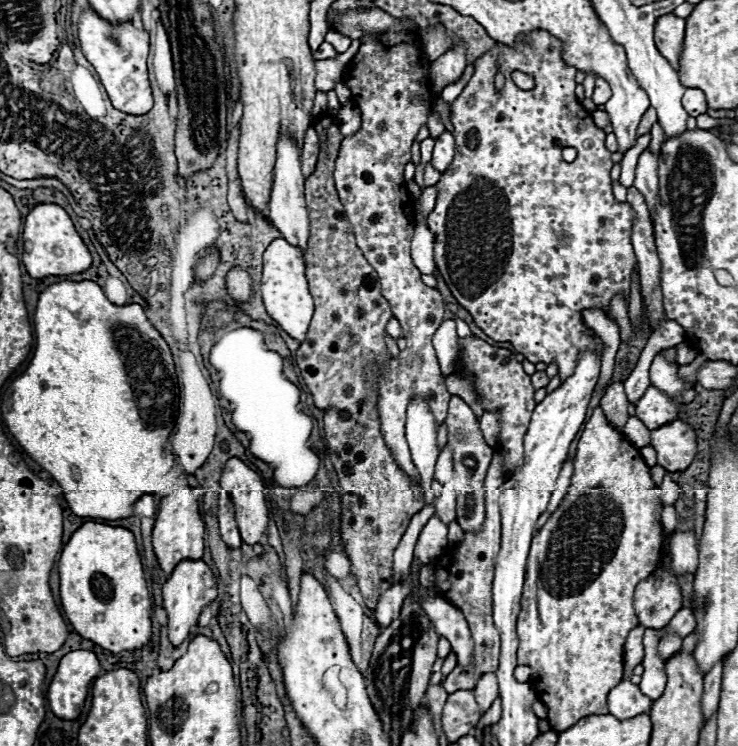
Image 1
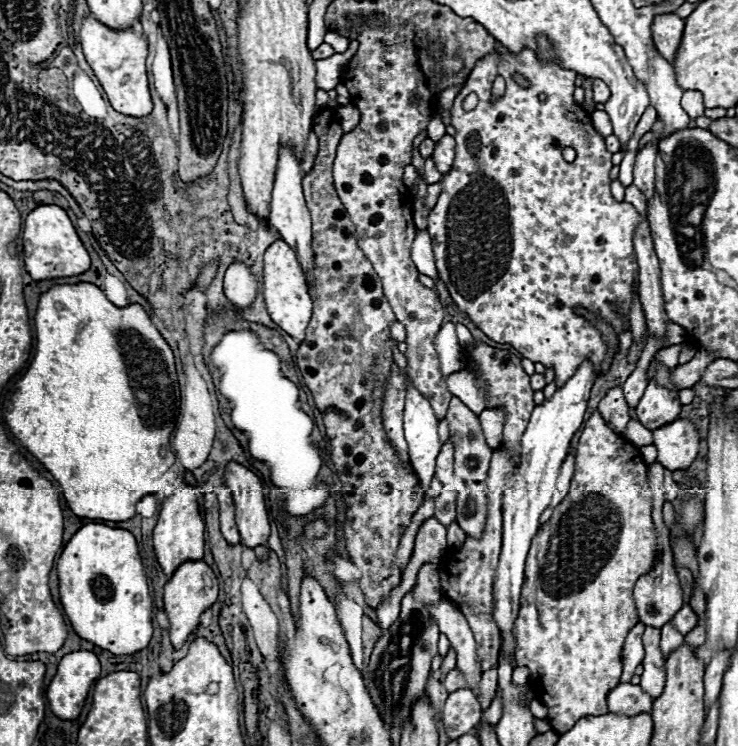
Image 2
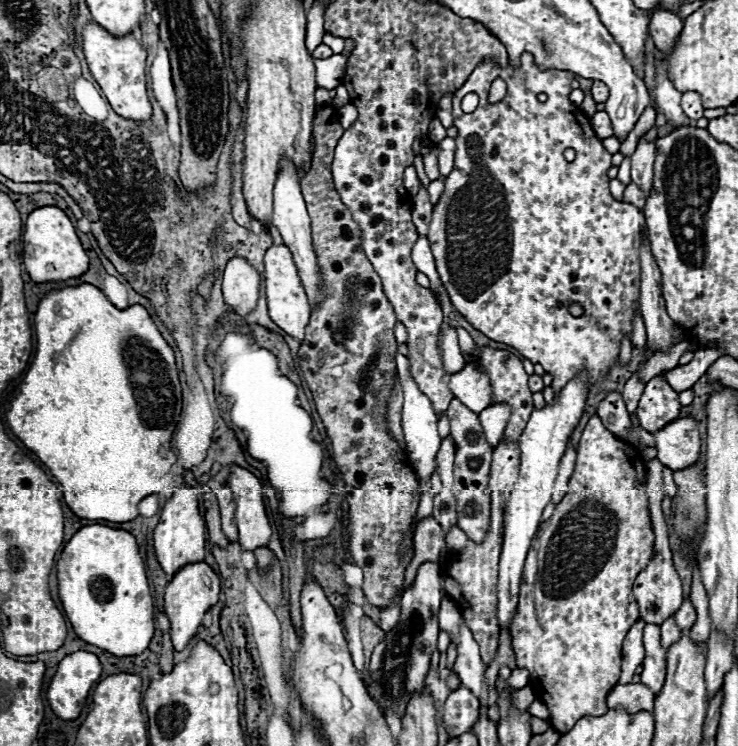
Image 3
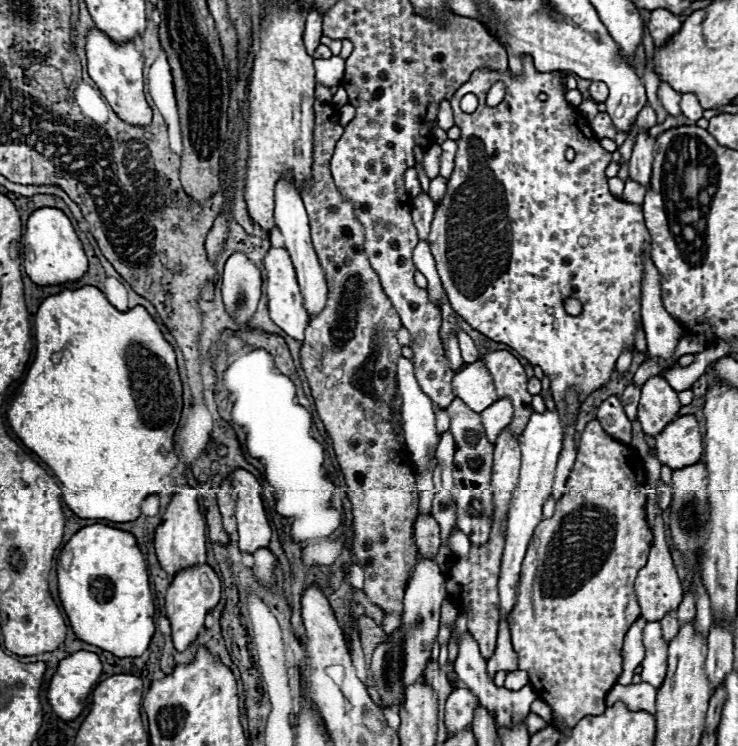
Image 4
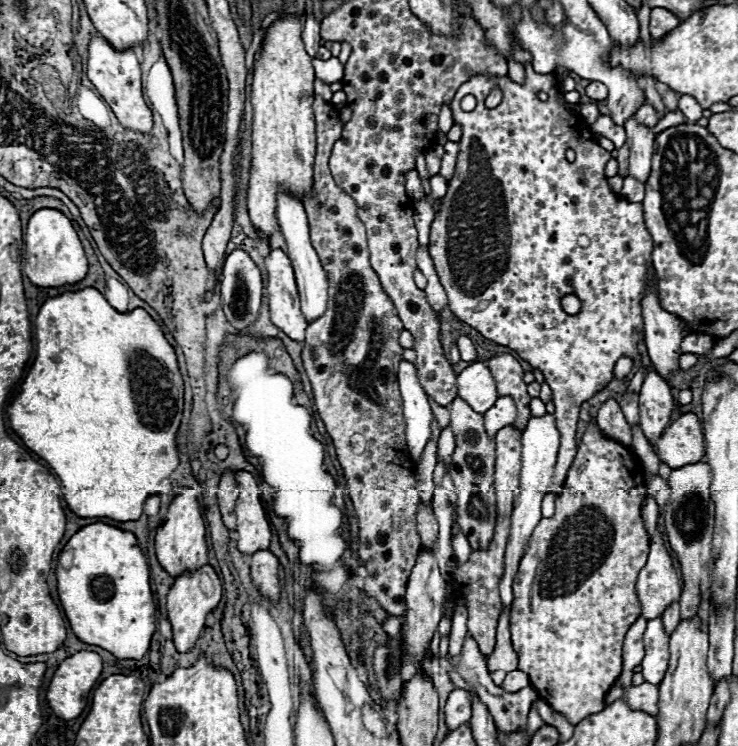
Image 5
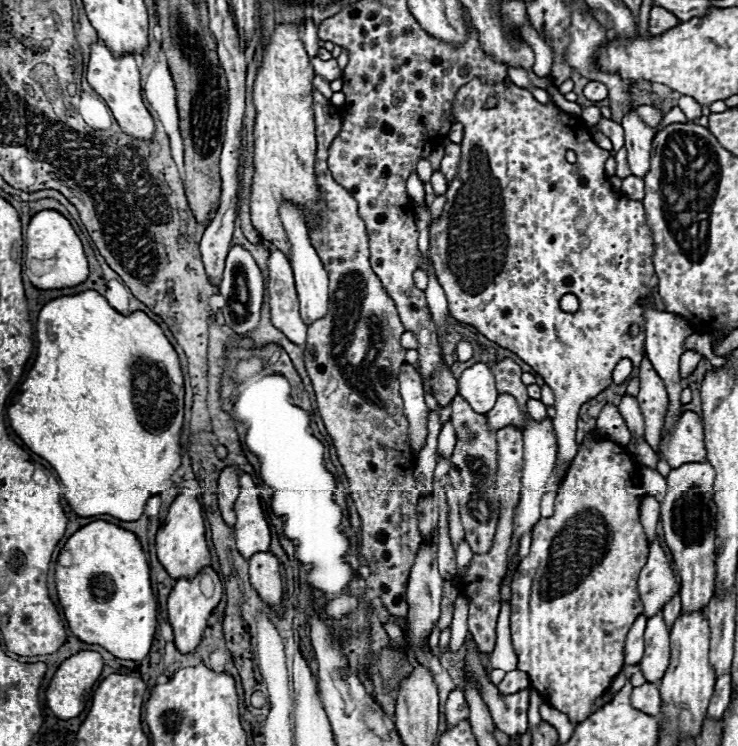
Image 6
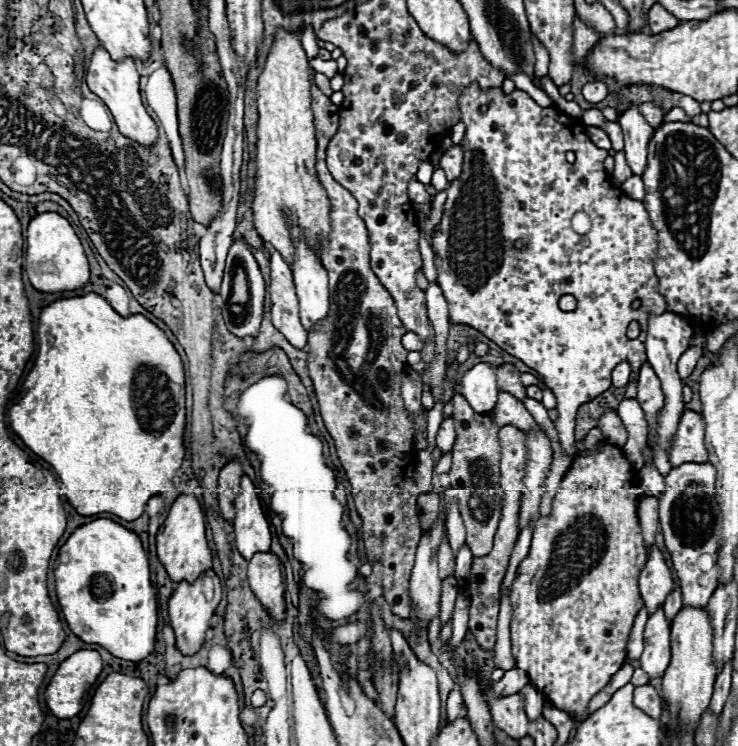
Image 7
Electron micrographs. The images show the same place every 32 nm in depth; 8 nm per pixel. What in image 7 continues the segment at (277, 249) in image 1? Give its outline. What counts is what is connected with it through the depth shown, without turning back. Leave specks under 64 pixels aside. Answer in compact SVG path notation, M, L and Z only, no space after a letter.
M278 252L270 258L270 302L272 302L272 324L286 336L286 340L302 350L306 346L308 332L300 324L298 298L292 282L292 270Z

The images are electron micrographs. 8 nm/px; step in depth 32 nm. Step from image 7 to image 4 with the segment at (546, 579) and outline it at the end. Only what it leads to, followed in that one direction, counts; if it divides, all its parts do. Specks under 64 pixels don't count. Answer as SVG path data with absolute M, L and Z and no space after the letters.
M592 420L586 426L586 430L582 432L582 438L578 444L578 456L572 466L566 490L560 494L560 498L556 502L556 512L552 518L546 518L536 526L530 546L526 550L526 556L522 560L520 580L516 586L516 604L514 604L514 610L510 612L510 620L508 620L510 632L512 632L512 644L518 654L518 668L526 670L530 674L530 686L534 686L534 692L538 694L538 698L544 700L552 708L554 716L562 718L562 722L568 726L576 726L582 718L596 716L606 710L604 698L606 698L608 690L616 684L616 680L622 672L622 640L624 640L628 628L640 618L640 606L638 606L638 600L634 594L634 580L636 580L638 572L646 566L650 546L652 546L652 532L646 524L646 512L644 512L646 484L648 484L646 470L644 470L644 464L642 464L642 458L638 456L638 452L632 446L614 440L610 434L606 434L602 430L598 420Z

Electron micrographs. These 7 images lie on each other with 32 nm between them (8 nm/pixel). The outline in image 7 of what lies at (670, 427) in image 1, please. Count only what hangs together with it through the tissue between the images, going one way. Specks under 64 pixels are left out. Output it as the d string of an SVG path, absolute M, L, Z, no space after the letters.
M686 410L680 418L674 444L670 448L670 464L680 466L686 462L708 462L708 450L704 446L704 418L698 412Z

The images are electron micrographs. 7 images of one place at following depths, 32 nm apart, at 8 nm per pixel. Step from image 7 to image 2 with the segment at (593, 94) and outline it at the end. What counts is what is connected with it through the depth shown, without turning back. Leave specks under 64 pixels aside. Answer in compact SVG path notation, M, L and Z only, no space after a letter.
M594 80L594 102L604 104L610 98L610 88L602 80Z

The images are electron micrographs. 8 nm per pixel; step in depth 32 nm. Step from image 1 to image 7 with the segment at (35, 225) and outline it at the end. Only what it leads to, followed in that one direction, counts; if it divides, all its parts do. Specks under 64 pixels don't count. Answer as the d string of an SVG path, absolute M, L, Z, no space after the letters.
M54 212L38 214L26 230L26 274L40 292L64 292L84 288L90 280L90 268L84 248L70 222Z

